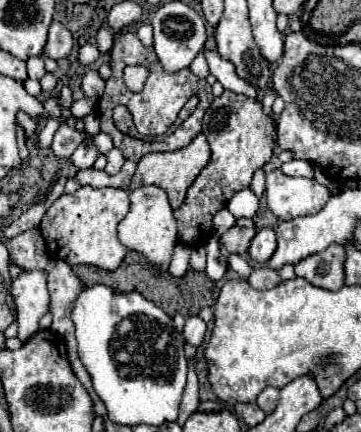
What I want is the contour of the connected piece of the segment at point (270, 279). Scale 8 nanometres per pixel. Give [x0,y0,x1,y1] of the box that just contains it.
[248,267,282,289]

